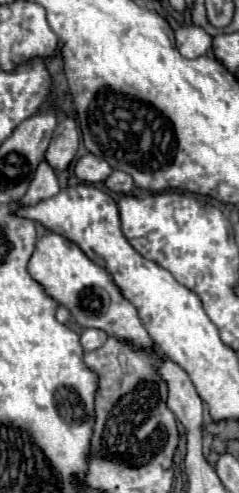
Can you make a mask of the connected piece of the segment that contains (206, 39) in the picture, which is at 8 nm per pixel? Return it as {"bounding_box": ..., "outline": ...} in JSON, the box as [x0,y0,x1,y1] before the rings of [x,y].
{"bounding_box":[174,25,212,59],"outline":[[[196,25],[176,29],[174,37],[176,37],[178,51],[186,59],[196,59],[196,57],[204,55],[212,45],[212,37],[202,27],[196,27]]]}

